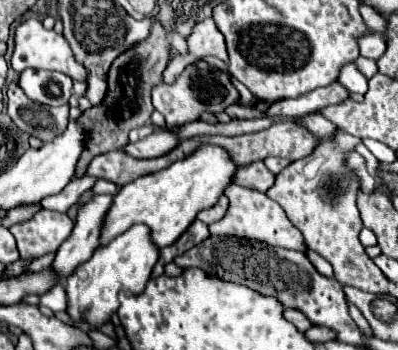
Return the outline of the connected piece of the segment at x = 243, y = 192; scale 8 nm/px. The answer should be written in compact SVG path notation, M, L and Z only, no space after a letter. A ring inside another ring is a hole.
M234 185L234 187L228 187L228 189L226 189L226 197L230 199L228 213L224 215L222 221L210 225L210 233L212 233L212 235L244 237L244 239L254 239L254 241L268 243L268 245L272 245L272 247L284 247L284 249L306 251L302 233L288 221L288 217L284 215L282 207L280 207L276 201L272 201L266 193L260 193L260 191L250 189L250 187Z

